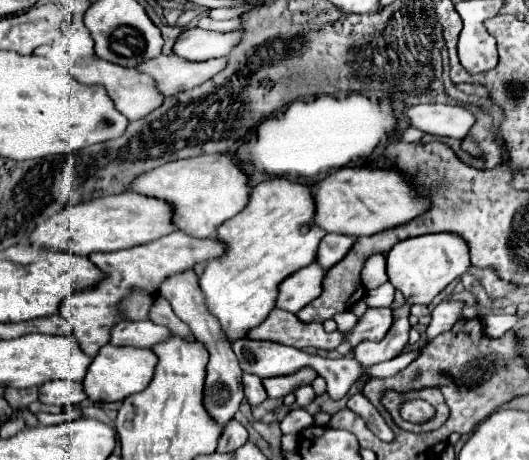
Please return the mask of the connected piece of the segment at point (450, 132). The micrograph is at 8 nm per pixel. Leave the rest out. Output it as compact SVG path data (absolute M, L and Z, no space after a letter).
M418 104L408 106L402 114L408 118L410 126L422 132L458 140L462 140L474 124L474 116L464 106L452 104Z

